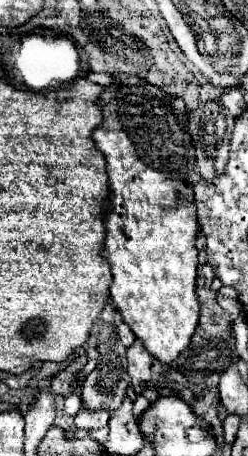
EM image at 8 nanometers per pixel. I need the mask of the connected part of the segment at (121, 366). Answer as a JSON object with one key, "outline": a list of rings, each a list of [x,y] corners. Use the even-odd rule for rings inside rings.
{"outline":[[[103,324],[99,330],[99,362],[97,368],[83,380],[83,386],[79,388],[81,404],[85,410],[115,410],[121,406],[121,400],[127,396],[129,388],[129,374],[127,374],[127,358],[125,348],[117,338],[117,332],[113,326]]]}

